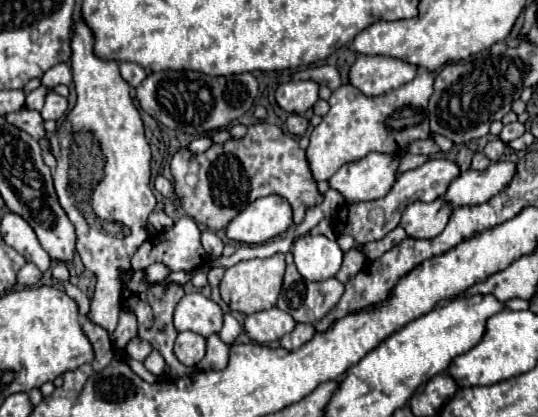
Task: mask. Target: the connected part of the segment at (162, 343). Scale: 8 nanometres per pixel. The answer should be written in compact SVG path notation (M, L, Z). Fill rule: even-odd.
M136 269L122 271L122 283L124 283L122 309L128 309L136 315L136 319L138 319L138 337L146 339L156 351L160 351L160 355L166 359L166 365L170 369L170 377L176 380L180 377L190 377L192 373L196 373L194 367L190 369L186 365L180 365L180 361L176 359L176 355L172 351L174 339L178 335L178 331L174 329L174 323L172 323L172 315L174 315L174 309L176 309L178 301L184 297L184 287L178 285L178 283L168 283L168 285L150 283L146 279L146 273L136 271Z

